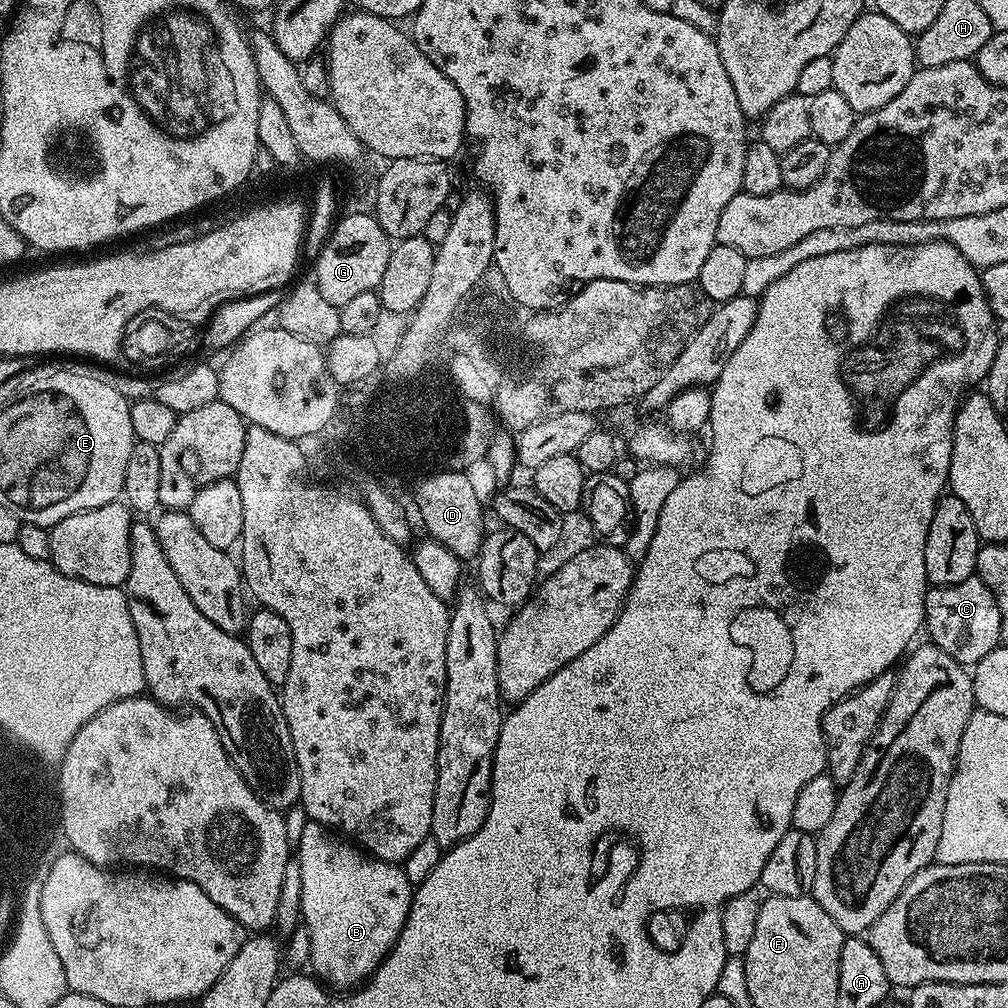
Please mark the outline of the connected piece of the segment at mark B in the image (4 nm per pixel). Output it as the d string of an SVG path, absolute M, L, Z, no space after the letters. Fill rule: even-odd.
M308 820L303 827L302 838L294 846L294 859L302 866L302 924L310 934L310 958L308 959L311 971L317 980L325 985L337 984L337 989L352 990L364 983L369 976L376 973L380 963L388 956L388 951L394 946L394 942L402 934L402 926L406 926L406 918L410 914L412 905L413 884L406 878L403 867L400 864L391 864L389 860L378 860L375 856L353 846L347 839L341 838L335 831L329 830L317 820Z

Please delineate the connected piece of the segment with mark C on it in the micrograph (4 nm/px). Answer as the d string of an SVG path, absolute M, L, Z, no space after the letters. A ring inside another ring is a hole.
M975 574L966 578L966 582L929 587L924 599L924 624L926 632L928 628L927 639L965 666L974 666L986 658L990 650L999 648L1002 644L1002 618L998 602L990 586L986 586L986 582L982 582Z

